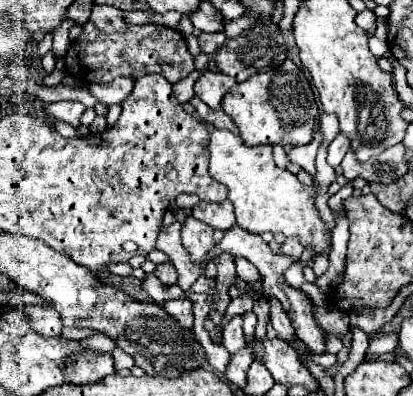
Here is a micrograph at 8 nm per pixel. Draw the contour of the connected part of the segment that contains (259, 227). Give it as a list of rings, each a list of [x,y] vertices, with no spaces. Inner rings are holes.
[[[213,130],[209,142],[209,174],[229,188],[229,200],[235,206],[237,226],[251,234],[281,232],[297,236],[301,244],[313,248],[313,256],[331,252],[331,230],[323,222],[315,202],[313,186],[305,186],[285,168],[275,166],[271,146],[245,146],[229,130]]]

